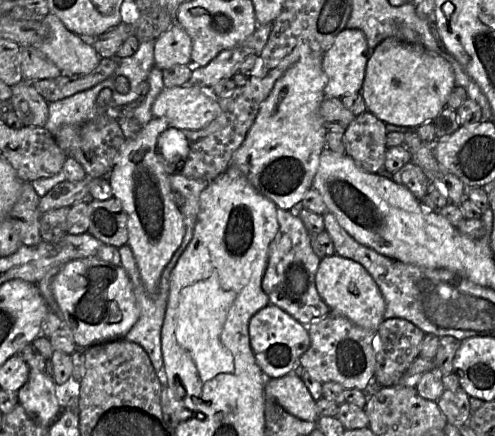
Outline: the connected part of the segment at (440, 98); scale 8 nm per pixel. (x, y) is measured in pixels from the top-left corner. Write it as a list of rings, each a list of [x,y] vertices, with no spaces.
[[[387,37],[369,55],[360,94],[367,111],[384,123],[417,128],[446,108],[455,85],[454,70],[446,59],[421,44]]]

